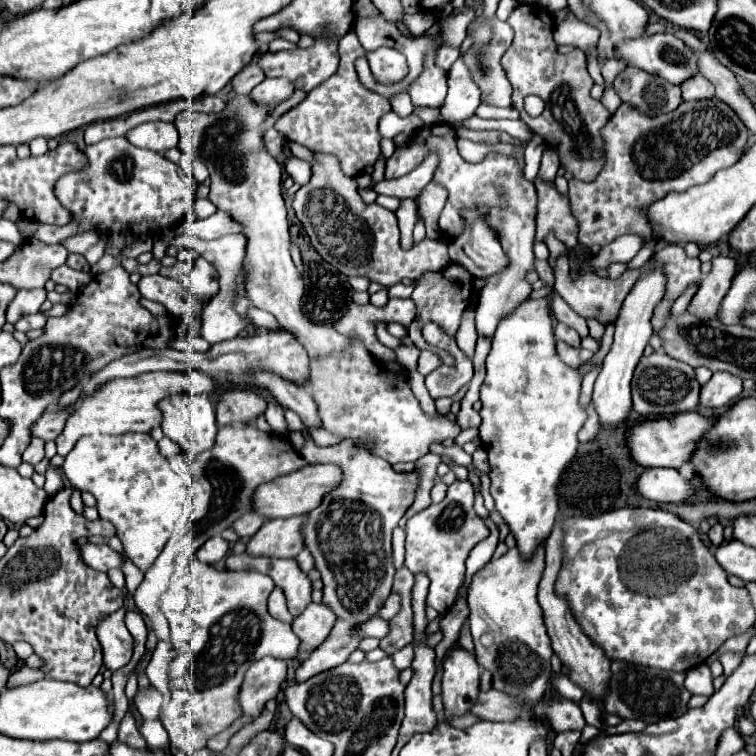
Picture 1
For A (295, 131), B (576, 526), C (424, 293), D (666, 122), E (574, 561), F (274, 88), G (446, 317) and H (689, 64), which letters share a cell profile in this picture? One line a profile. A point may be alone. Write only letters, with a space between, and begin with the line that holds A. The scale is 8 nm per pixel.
A
B E
C G
D
F
H

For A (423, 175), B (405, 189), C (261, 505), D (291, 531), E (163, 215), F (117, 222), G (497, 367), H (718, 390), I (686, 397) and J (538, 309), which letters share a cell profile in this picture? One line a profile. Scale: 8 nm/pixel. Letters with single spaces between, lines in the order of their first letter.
A B
C
D
E F
G J
H
I

